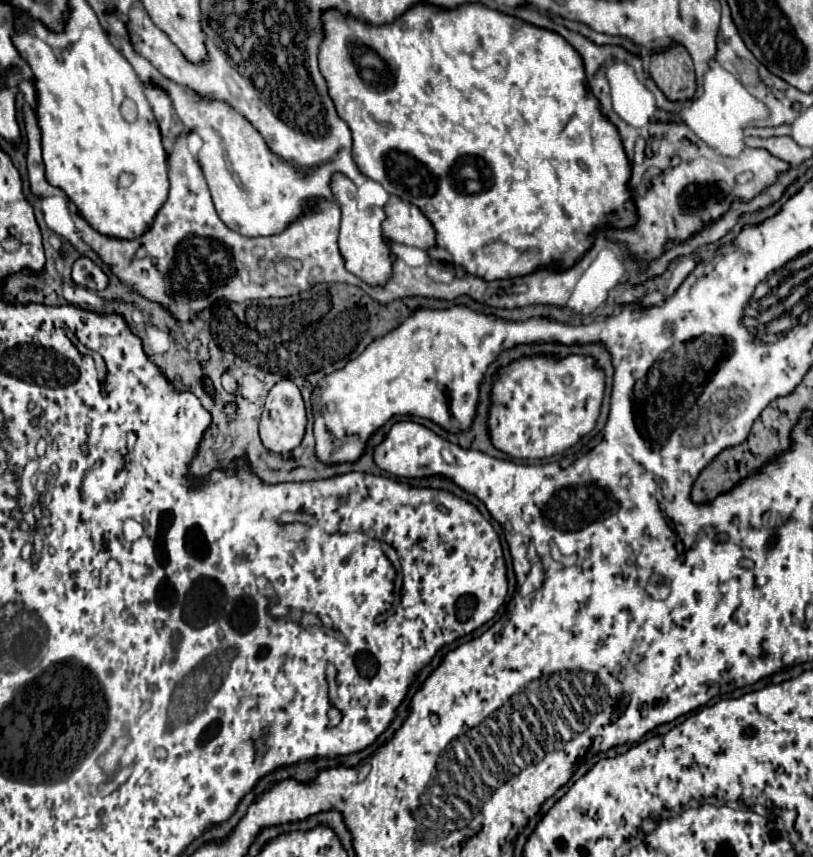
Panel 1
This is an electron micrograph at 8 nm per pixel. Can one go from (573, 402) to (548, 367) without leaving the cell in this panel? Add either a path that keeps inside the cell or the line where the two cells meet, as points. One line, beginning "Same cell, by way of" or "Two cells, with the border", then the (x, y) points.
Same cell, by way of (565, 401)

